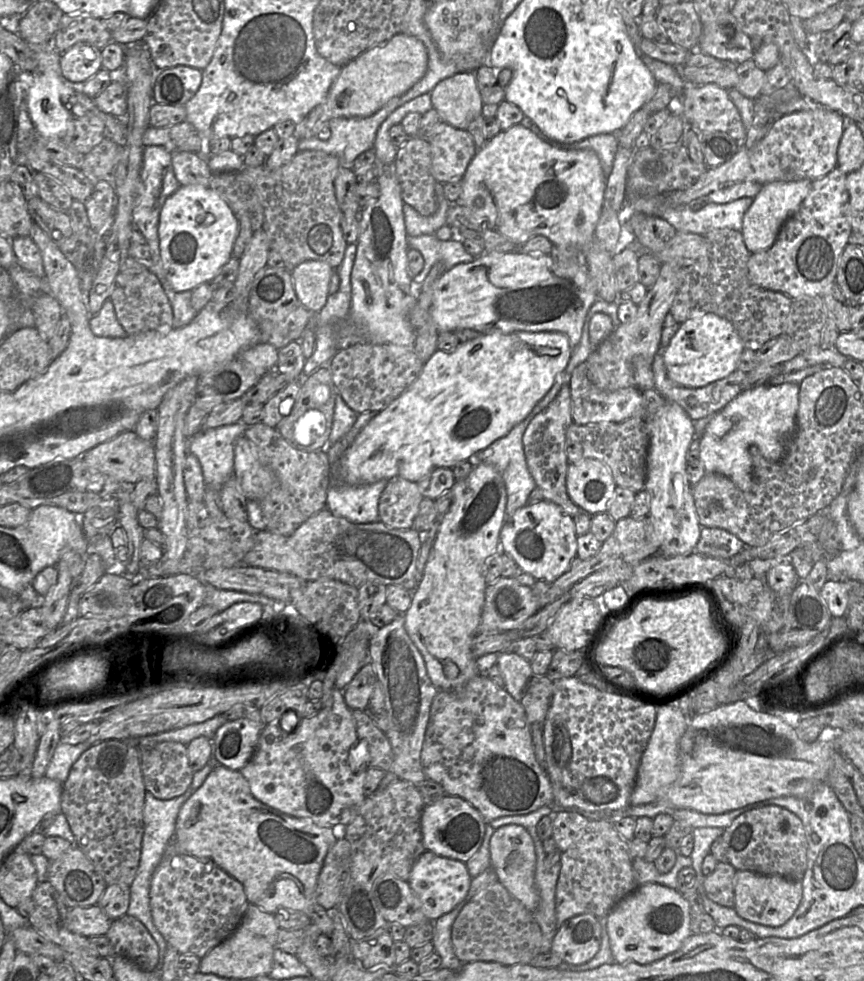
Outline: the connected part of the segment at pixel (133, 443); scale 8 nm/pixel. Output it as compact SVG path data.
M134 430L124 431L87 451L82 459L91 467L120 483L137 483L146 478L156 478L155 440L141 438Z

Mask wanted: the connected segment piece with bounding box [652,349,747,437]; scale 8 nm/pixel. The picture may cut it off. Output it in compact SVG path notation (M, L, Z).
M658 351L654 356L652 369L654 373L654 389L667 401L672 401L680 405L689 418L694 422L696 437L699 437L712 418L712 415L720 411L732 399L746 389L747 373L735 370L726 378L714 381L707 386L700 388L684 388L672 382L667 373L663 360L662 351Z

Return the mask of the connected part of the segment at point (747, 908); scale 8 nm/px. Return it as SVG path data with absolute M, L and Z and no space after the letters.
M737 870L734 876L734 909L745 920L779 927L786 923L797 910L803 896L800 880L778 875L763 875L748 870Z

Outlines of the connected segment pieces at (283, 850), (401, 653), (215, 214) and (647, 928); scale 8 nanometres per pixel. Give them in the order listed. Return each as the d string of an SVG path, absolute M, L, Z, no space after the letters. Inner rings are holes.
M214 764L213 770L207 776L203 784L195 790L191 796L184 802L179 810L175 832L172 844L176 849L177 854L189 854L197 858L207 858L214 862L218 867L232 876L235 880L240 882L243 886L247 901L249 903L255 904L263 911L269 912L271 914L276 913L280 909L297 910L299 912L305 913L311 920L311 922L319 929L321 934L329 936L333 930L333 921L330 917L330 912L315 902L315 888L317 884L317 879L321 871L324 858L336 841L336 837L333 834L331 827L321 827L306 818L296 818L284 814L283 812L272 808L260 801L258 801L251 793L248 781L242 776L240 771L231 770L229 768L223 767L220 764Z
M398 613L389 624L378 628L369 640L369 662L376 673L384 694L384 709L390 718L386 736L392 749L390 771L398 779L417 786L426 775L421 765L421 750L429 720L430 707L438 689L431 682L418 648L405 629L405 615Z
M181 185L170 195L159 220L160 256L166 278L176 292L211 282L233 255L239 222L225 200L209 186Z
M640 885L608 913L607 932L614 962L650 964L679 950L690 937L689 902L677 890L665 885Z

